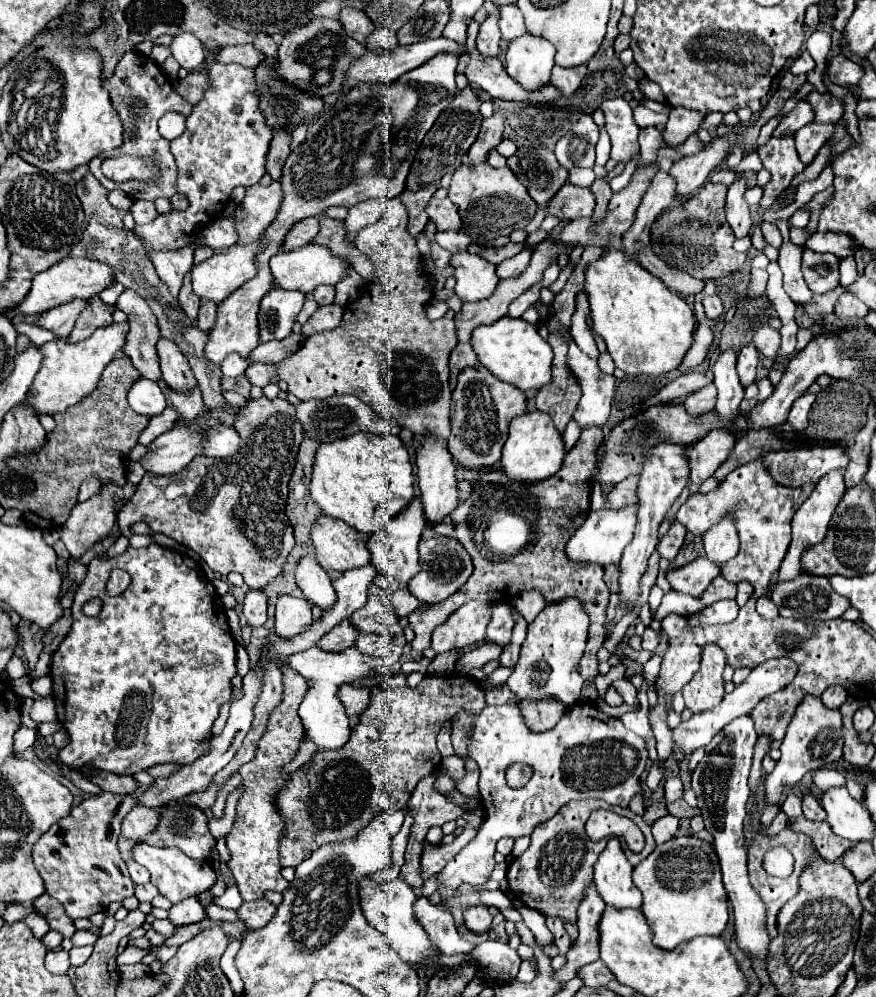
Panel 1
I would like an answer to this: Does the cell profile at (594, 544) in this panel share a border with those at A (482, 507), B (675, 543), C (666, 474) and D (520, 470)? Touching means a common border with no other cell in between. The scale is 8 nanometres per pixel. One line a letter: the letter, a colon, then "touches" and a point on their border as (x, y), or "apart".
A: touches (570, 537)
B: apart
C: touches (631, 535)
D: apart

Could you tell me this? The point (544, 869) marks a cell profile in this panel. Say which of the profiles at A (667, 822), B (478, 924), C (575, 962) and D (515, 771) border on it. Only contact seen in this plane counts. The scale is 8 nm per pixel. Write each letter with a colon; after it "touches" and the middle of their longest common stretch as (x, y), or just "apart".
A: touches (652, 836)
B: apart
C: touches (581, 901)
D: apart

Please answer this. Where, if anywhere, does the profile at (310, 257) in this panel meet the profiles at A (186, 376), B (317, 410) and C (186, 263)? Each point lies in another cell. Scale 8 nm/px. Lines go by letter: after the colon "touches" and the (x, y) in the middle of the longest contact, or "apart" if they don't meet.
A: apart
B: apart
C: apart

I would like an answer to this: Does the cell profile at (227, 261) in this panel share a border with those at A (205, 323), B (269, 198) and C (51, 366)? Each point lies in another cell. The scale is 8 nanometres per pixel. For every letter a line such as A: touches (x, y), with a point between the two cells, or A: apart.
A: touches (210, 301)
B: touches (247, 243)
C: apart

